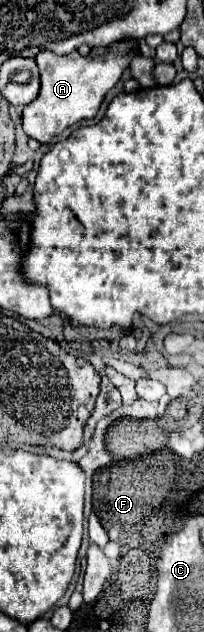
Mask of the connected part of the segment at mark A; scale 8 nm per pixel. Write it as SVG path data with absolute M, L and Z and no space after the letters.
M122 40L100 50L90 50L88 56L80 56L78 52L66 54L66 56L58 56L48 50L40 52L36 56L36 64L40 70L42 88L36 100L24 108L24 114L22 114L24 132L30 138L38 140L40 144L48 144L52 142L54 136L62 134L68 126L84 118L88 120L94 118L98 114L98 108L106 92L120 80L130 60L138 54L140 54L140 46L136 40Z

